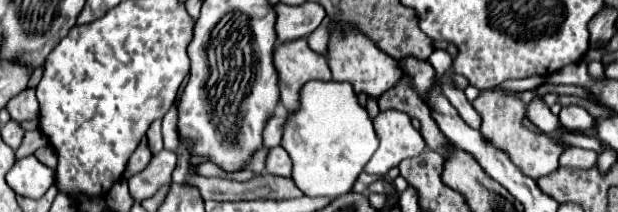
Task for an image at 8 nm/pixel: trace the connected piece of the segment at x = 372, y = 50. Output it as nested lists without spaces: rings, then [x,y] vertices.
[[[331,23],[331,41],[329,41],[327,61],[333,71],[335,81],[351,83],[351,87],[355,89],[357,95],[365,93],[367,97],[373,97],[373,99],[379,99],[381,93],[391,89],[401,79],[401,67],[393,57],[379,51],[373,45],[373,41],[369,41],[357,29],[353,29],[349,33],[343,33],[343,31],[337,33],[337,25],[333,25],[333,23]]]

